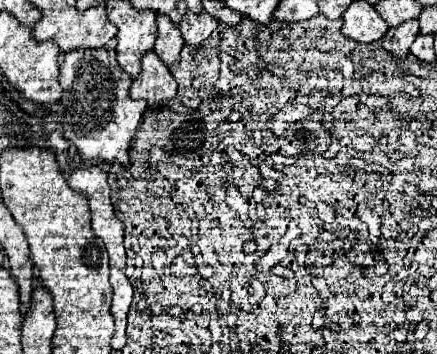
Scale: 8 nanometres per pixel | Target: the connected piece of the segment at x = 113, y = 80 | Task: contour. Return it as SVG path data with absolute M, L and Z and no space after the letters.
M73 48L73 52L63 54L65 62L61 64L61 74L59 74L59 82L63 86L63 96L61 96L61 104L65 108L65 120L63 120L63 136L67 140L71 140L81 158L99 158L105 162L121 162L121 164L129 164L129 146L133 142L133 136L137 132L137 126L141 122L141 116L147 108L145 100L131 100L129 98L129 86L131 86L131 76L127 72L123 72L123 68L117 64L115 60L115 52L113 50L105 50L105 48Z

